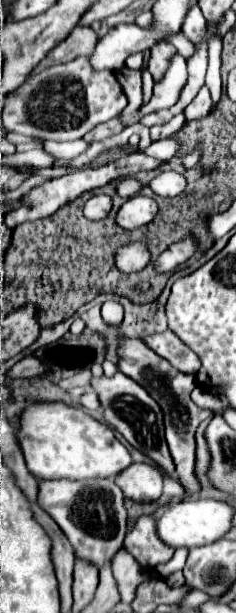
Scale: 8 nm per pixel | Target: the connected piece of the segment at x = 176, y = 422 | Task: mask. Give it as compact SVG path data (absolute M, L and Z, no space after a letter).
M120 338L120 346L118 346L118 370L124 372L126 376L132 376L136 380L140 380L140 384L144 384L144 390L150 392L150 396L160 404L160 408L164 410L164 422L166 422L166 440L170 446L170 454L174 458L176 464L176 472L180 482L186 488L186 496L196 494L198 492L198 480L194 476L194 434L198 424L212 416L210 410L202 410L198 408L192 400L190 400L190 392L194 390L194 376L192 374L184 374L176 368L172 368L172 364L168 364L168 360L160 358L154 350L150 350L142 340L134 340L134 338Z

